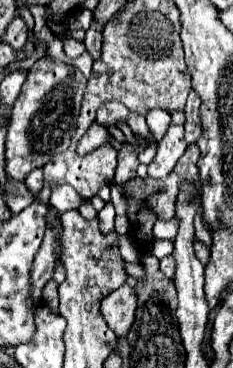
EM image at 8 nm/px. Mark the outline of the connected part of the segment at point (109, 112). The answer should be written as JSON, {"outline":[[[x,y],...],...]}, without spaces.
{"outline":[[[108,102],[98,110],[96,122],[102,126],[116,126],[118,122],[126,122],[128,114],[130,112],[120,102]]]}

